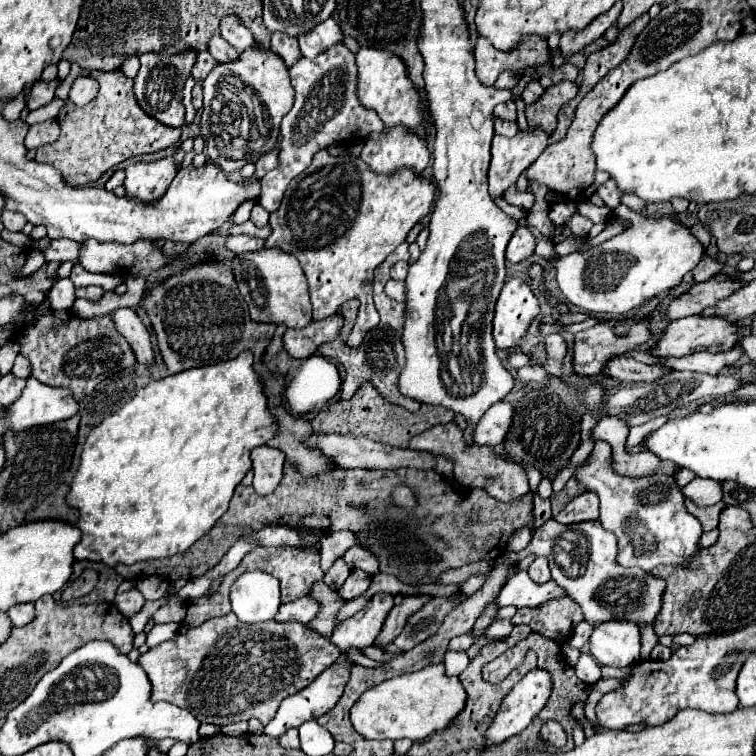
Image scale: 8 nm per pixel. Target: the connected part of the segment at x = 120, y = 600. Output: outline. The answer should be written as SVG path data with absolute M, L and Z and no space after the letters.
M133 586L131 590L127 590L127 592L123 592L123 594L117 594L115 596L115 606L117 606L117 610L123 614L123 616L133 616L135 612L139 612L141 608L143 608L143 604L145 604L145 598L143 598L143 594Z

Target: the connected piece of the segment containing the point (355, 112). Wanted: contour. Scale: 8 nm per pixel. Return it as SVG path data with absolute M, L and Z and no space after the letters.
M335 44L333 48L325 50L317 60L301 58L291 70L291 84L295 88L295 104L289 114L283 116L281 122L281 152L279 152L279 166L267 172L261 178L261 196L259 204L273 212L281 204L281 196L289 184L289 180L309 166L309 160L319 150L327 148L331 142L355 142L363 140L371 132L379 132L385 128L379 114L371 108L365 108L357 100L357 64L355 54L345 44Z

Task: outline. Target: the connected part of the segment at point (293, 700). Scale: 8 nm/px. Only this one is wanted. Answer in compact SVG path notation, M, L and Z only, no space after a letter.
M341 656L331 668L327 668L327 670L325 670L317 680L313 680L307 688L303 688L301 692L297 692L297 694L293 694L293 696L287 696L287 698L281 702L281 706L279 706L279 710L277 710L277 714L275 714L275 718L265 726L265 734L273 736L273 738L279 738L287 728L299 728L303 722L315 720L315 718L323 716L325 712L329 712L329 710L337 704L337 700L341 698L341 692L343 692L343 688L345 688L345 684L347 684L349 664L351 664L351 660L347 660L345 656Z

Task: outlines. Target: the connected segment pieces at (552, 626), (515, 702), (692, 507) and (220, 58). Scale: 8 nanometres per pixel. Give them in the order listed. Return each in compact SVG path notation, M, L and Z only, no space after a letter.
M569 596L549 600L535 608L521 608L512 619L515 625L527 624L533 632L547 638L555 638L559 632L571 636L573 628L583 620L581 608Z
M533 668L521 678L503 700L493 724L487 730L487 744L503 742L509 736L523 732L529 722L541 712L553 690L551 672Z
M690 499L685 500L685 506L693 516L699 516L699 520L701 520L701 524L703 524L705 530L713 530L713 528L717 528L719 514L721 514L721 510L725 508L725 504L721 504L721 502L703 508L703 506L697 506L697 504Z
M213 34L209 38L209 54L217 60L217 62L225 62L225 60L235 60L237 52L233 48L229 48L229 42L223 40L221 34Z

